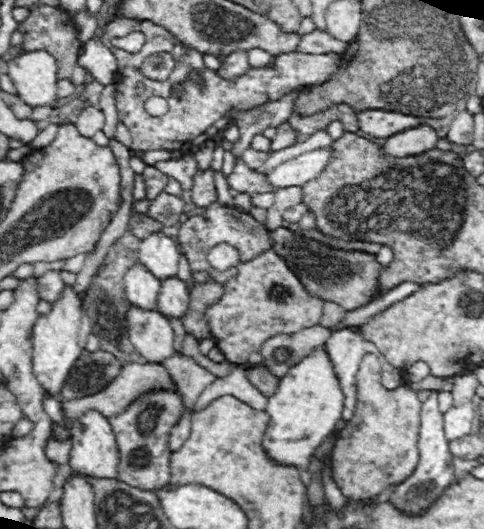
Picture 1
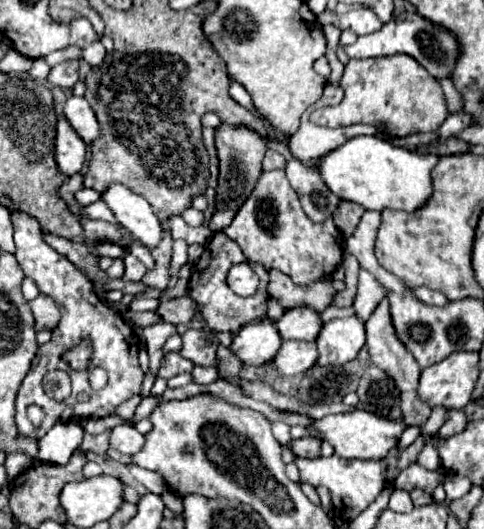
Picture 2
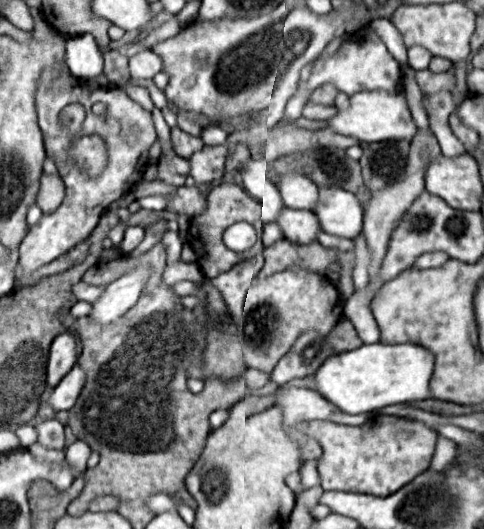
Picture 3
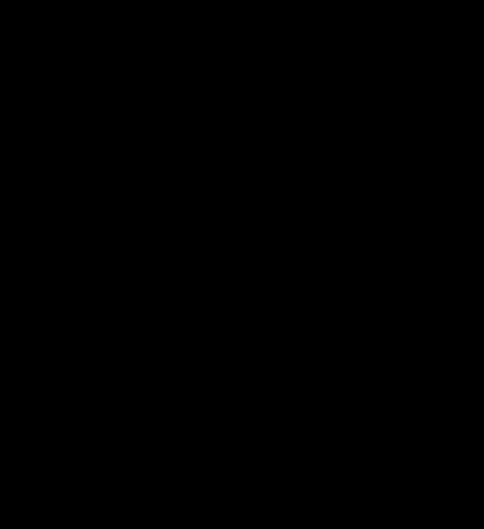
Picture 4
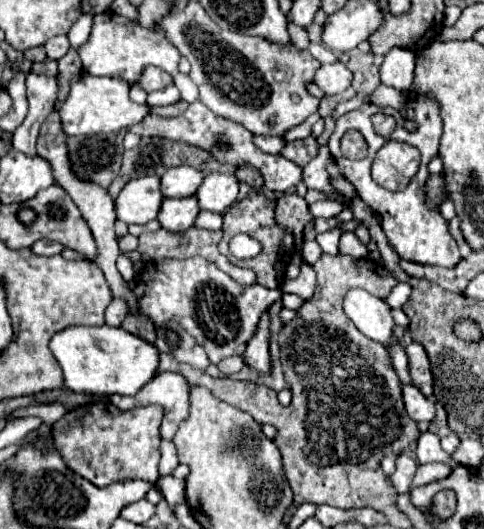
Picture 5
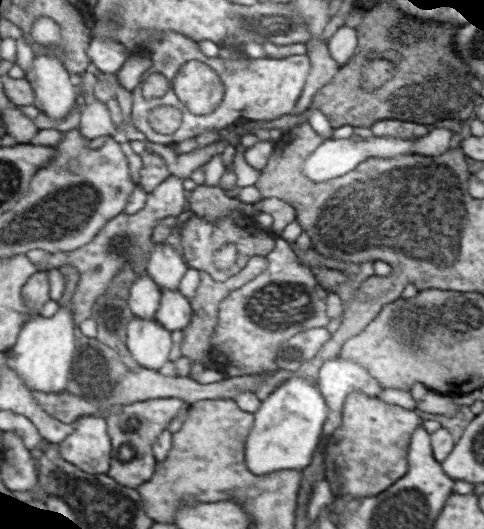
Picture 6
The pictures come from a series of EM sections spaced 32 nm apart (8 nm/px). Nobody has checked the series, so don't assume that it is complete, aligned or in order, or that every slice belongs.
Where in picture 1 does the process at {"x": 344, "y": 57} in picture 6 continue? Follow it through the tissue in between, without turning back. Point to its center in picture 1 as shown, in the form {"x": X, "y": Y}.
{"x": 320, "y": 41}

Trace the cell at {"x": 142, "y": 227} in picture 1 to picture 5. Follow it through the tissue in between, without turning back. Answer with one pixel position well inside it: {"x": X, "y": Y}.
{"x": 250, "y": 176}

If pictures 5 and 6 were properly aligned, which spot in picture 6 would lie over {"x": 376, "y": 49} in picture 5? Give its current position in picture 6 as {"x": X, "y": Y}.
{"x": 82, "y": 68}

